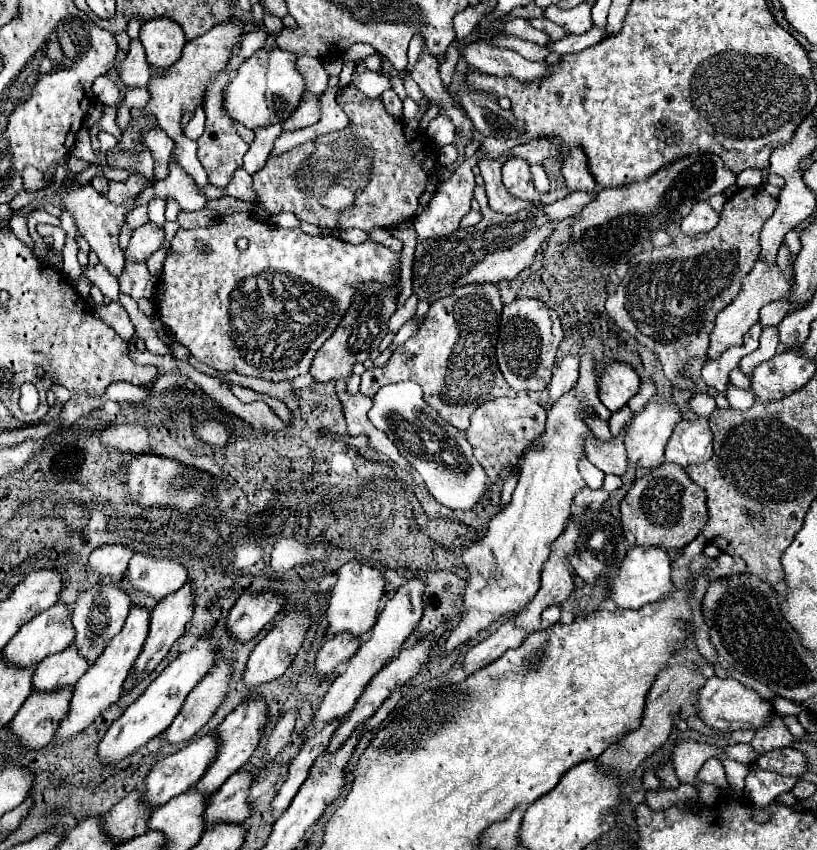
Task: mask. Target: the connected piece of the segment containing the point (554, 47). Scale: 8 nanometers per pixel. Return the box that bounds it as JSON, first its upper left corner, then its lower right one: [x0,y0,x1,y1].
[549,26,605,55]

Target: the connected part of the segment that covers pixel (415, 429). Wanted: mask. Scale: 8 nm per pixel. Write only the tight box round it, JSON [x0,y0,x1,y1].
[371,382,487,510]

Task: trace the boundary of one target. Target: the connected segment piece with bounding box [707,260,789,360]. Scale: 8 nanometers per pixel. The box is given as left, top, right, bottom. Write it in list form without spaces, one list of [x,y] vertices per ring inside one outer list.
[[[761,260],[755,262],[753,270],[749,272],[749,276],[745,276],[743,280],[743,288],[737,294],[737,300],[733,300],[733,304],[729,304],[729,308],[723,308],[717,314],[713,332],[709,334],[709,352],[707,358],[709,360],[719,360],[721,354],[731,348],[731,346],[739,346],[743,344],[743,336],[749,332],[749,328],[759,320],[759,310],[773,302],[773,300],[783,300],[789,294],[789,280],[781,274],[781,270],[775,266],[765,266]]]

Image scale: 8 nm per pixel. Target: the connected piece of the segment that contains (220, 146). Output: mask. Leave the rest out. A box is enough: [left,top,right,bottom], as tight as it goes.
[197,68,249,188]

